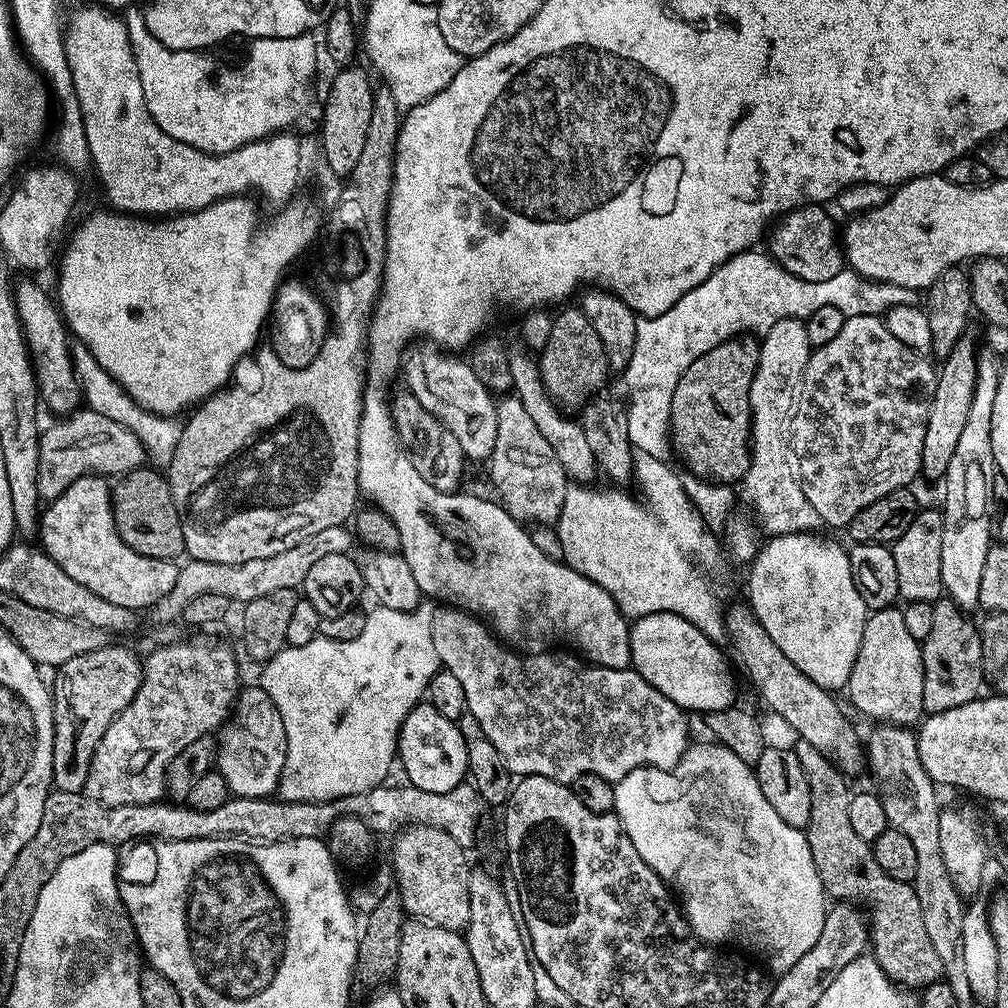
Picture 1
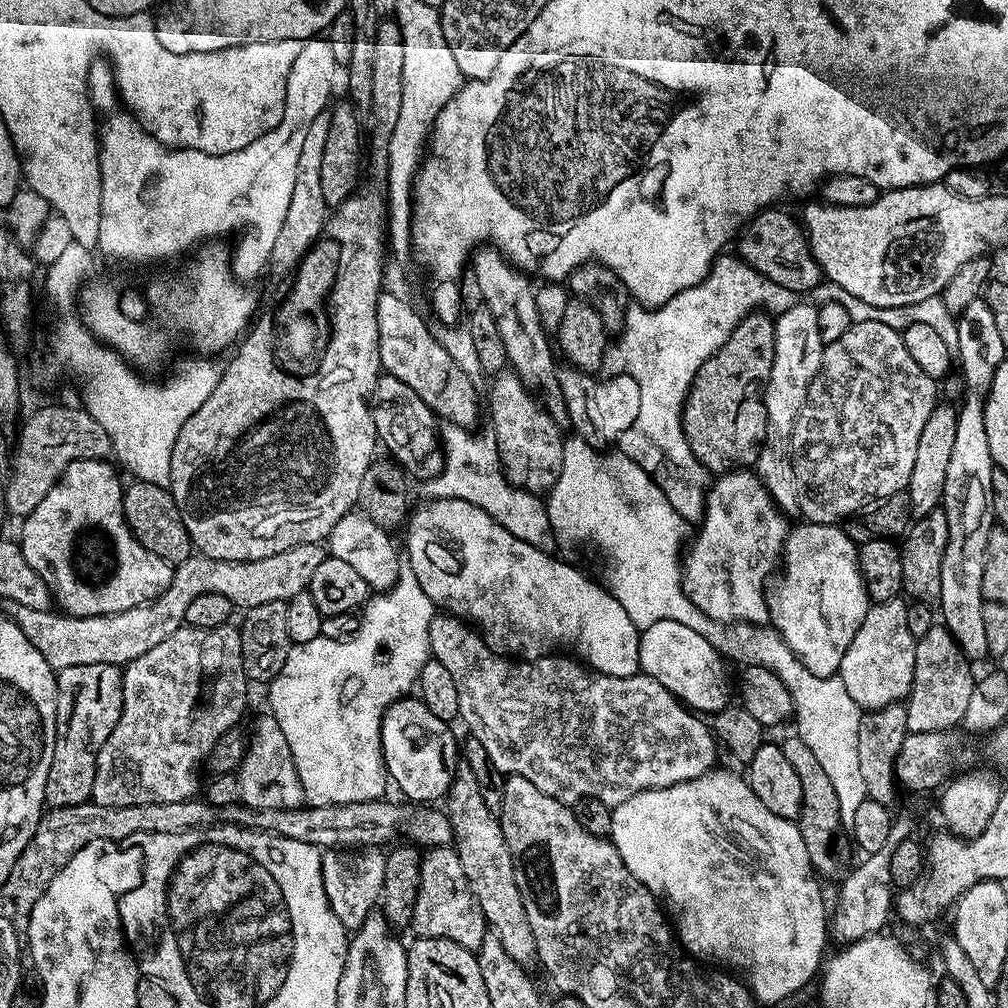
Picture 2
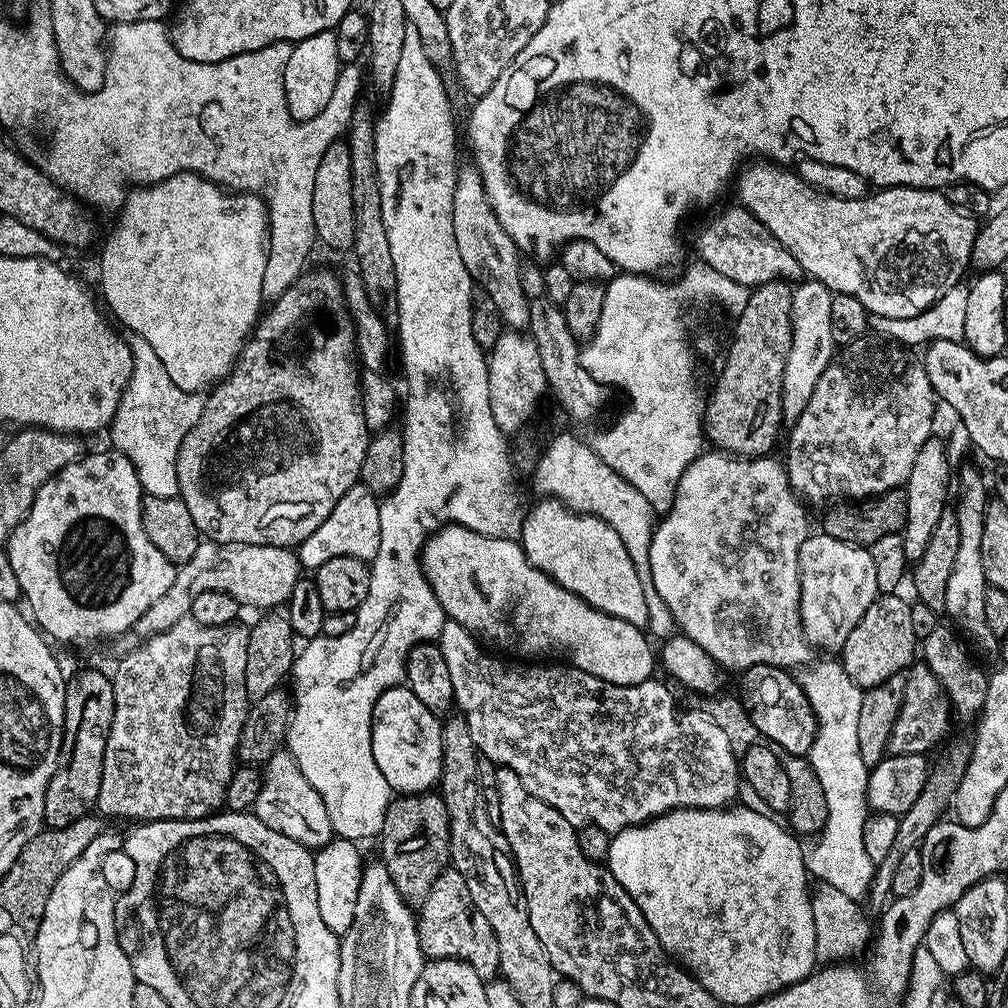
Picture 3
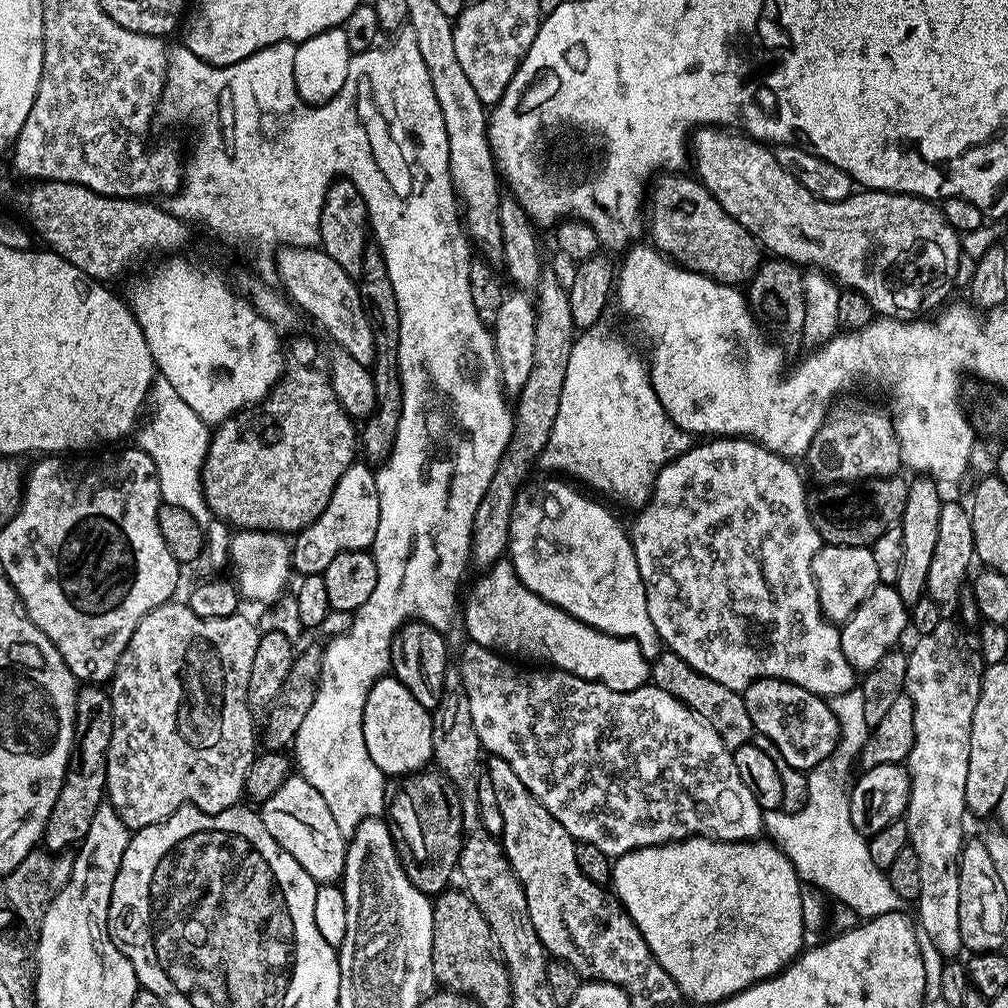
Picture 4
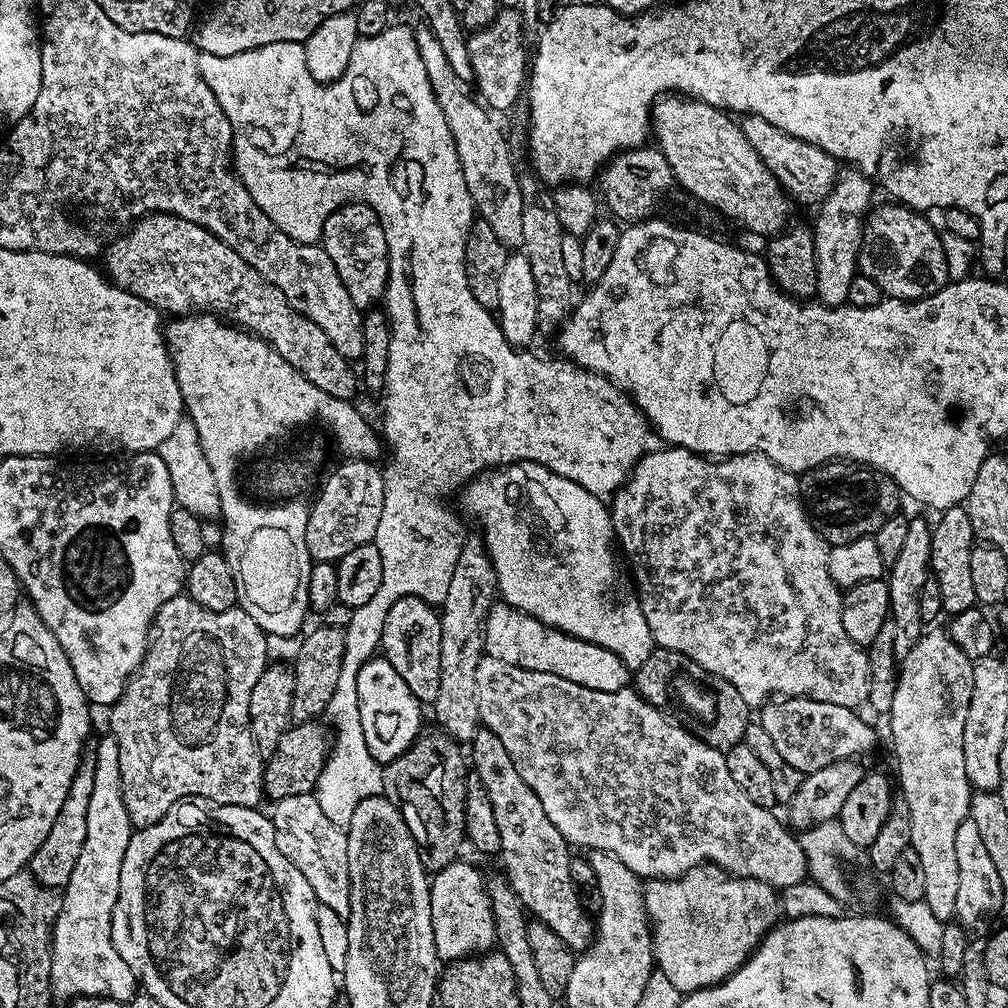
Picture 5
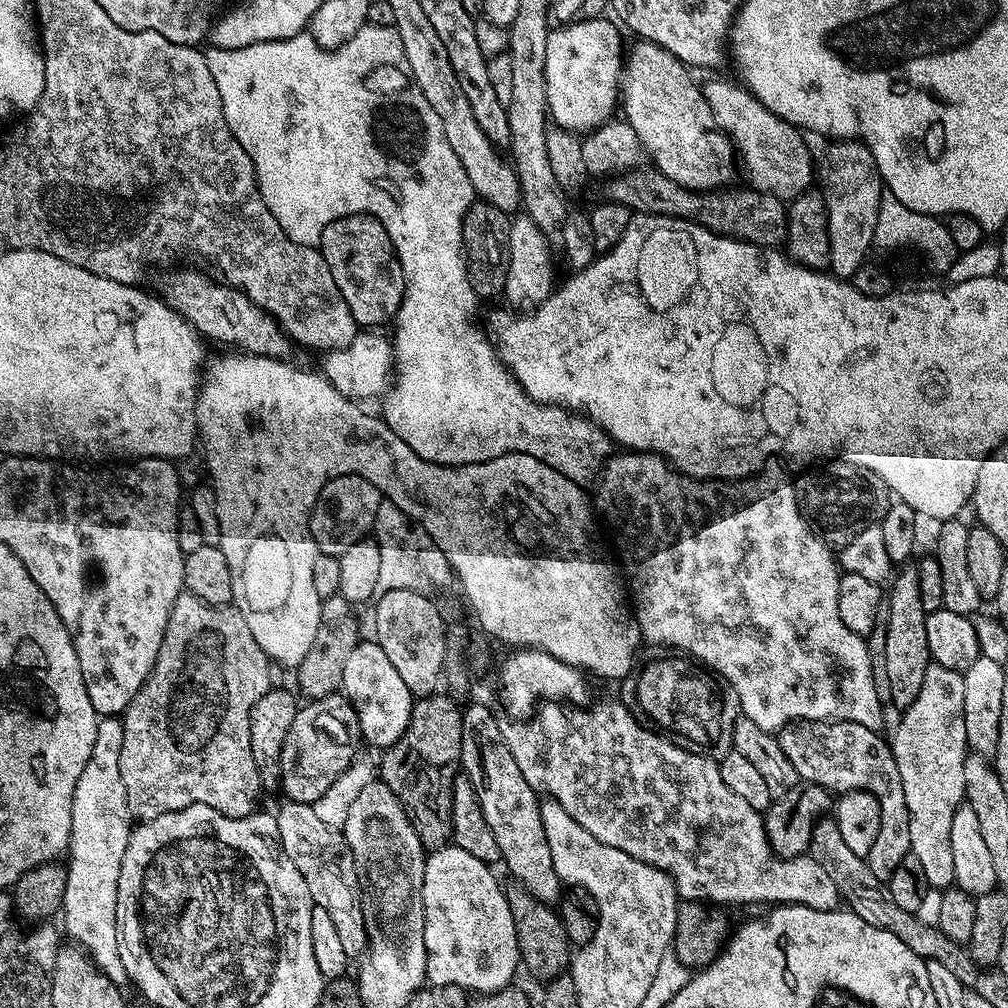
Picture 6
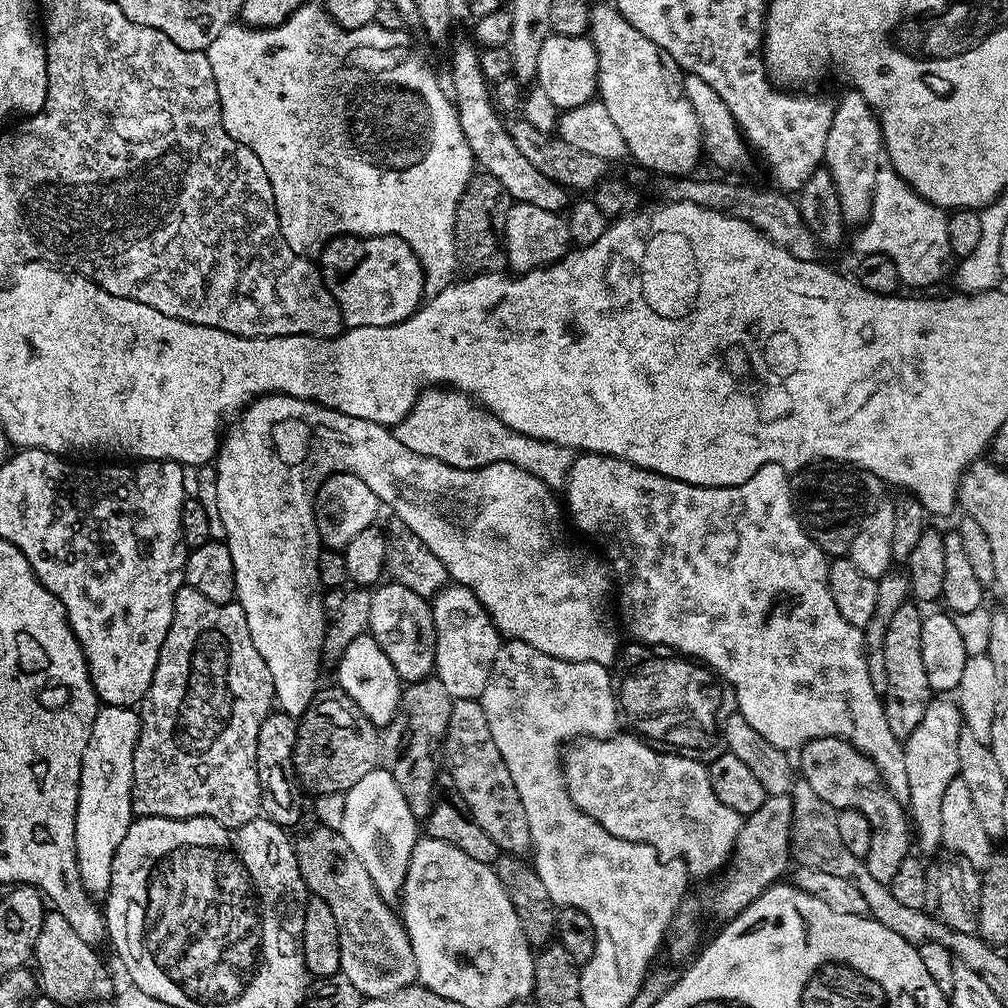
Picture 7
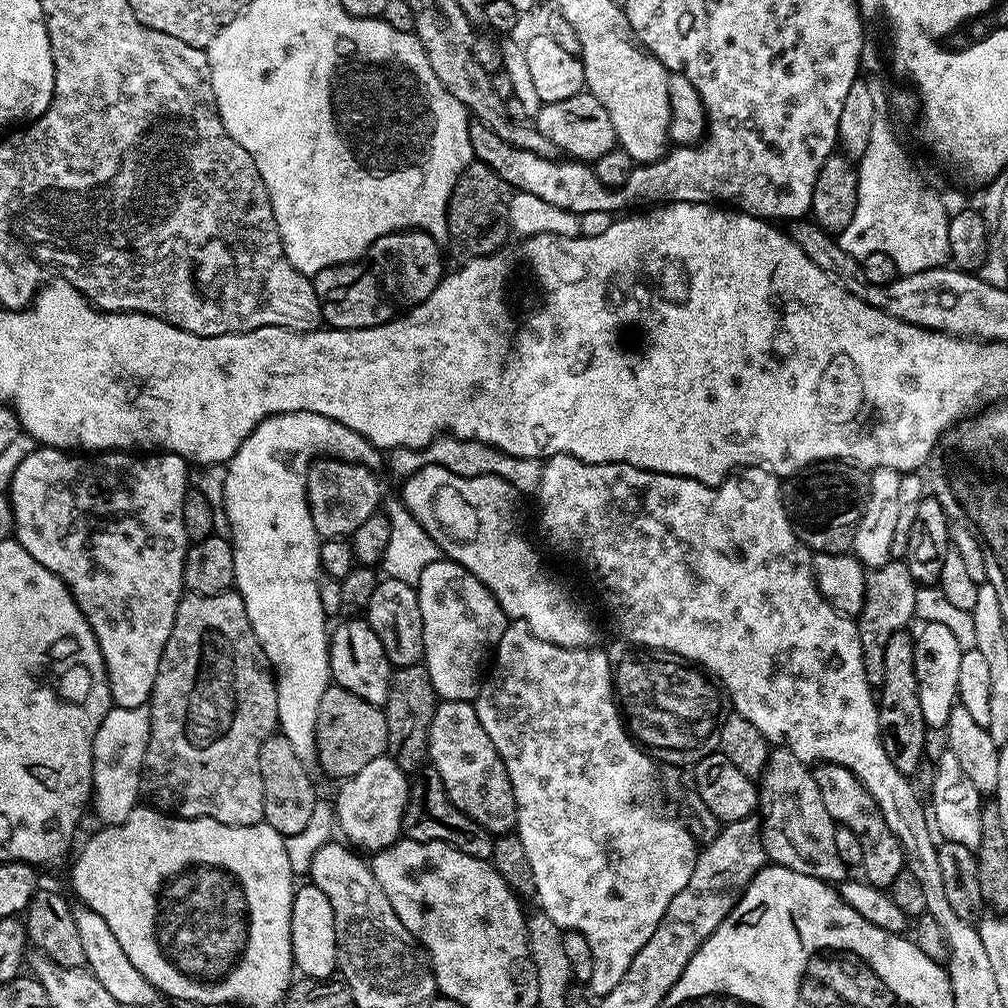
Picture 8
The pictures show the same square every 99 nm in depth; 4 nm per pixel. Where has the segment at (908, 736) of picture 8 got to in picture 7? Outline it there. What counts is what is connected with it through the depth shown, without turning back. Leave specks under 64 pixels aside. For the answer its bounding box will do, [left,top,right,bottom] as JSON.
[882,602,934,742]

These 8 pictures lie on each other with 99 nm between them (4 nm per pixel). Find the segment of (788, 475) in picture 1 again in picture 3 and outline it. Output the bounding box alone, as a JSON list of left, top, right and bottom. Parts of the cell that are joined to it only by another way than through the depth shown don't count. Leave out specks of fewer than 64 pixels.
[780,278,834,422]

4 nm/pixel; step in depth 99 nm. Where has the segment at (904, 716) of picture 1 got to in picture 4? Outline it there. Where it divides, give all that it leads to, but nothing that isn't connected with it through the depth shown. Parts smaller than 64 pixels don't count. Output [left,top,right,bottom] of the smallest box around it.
[840,584,910,674]

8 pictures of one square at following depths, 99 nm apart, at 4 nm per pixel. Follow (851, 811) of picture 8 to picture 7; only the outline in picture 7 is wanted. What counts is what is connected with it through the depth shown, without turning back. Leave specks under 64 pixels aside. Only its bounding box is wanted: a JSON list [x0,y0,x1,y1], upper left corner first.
[798,736,914,885]

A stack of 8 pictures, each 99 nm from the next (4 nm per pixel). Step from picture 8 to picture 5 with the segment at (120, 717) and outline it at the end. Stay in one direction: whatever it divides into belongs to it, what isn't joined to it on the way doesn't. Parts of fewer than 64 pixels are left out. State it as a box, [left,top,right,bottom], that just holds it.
[52,734,138,1002]

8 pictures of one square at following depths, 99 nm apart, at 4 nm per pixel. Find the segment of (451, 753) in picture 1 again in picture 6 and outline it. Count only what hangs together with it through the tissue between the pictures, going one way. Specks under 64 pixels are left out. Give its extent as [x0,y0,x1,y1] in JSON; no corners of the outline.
[342,642,414,750]

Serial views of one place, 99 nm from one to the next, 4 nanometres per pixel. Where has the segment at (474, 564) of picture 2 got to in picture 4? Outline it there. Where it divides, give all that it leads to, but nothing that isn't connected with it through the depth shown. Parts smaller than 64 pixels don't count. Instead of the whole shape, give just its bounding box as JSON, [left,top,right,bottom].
[462,559,650,692]

